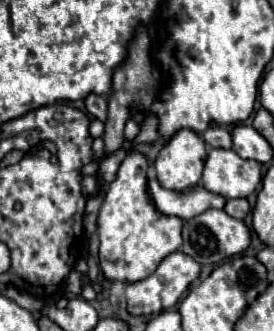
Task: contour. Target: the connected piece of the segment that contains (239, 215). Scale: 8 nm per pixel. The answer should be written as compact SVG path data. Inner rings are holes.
M229 199L223 211L235 219L245 219L249 213L249 203L247 203L247 199Z

